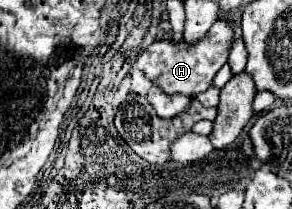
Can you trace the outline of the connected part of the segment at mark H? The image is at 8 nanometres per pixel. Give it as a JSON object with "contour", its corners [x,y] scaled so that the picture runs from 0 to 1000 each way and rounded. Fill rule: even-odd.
{"contour":[[[736,105],[723,144],[675,191],[661,220],[640,201],[599,211],[592,191],[531,191],[503,239],[490,239],[469,278],[469,325],[517,383],[531,392],[565,450],[627,450],[627,459],[675,459],[702,440],[723,411],[729,364],[743,335],[777,297],[784,268],[784,220],[798,191],[798,153],[771,105]]]}

